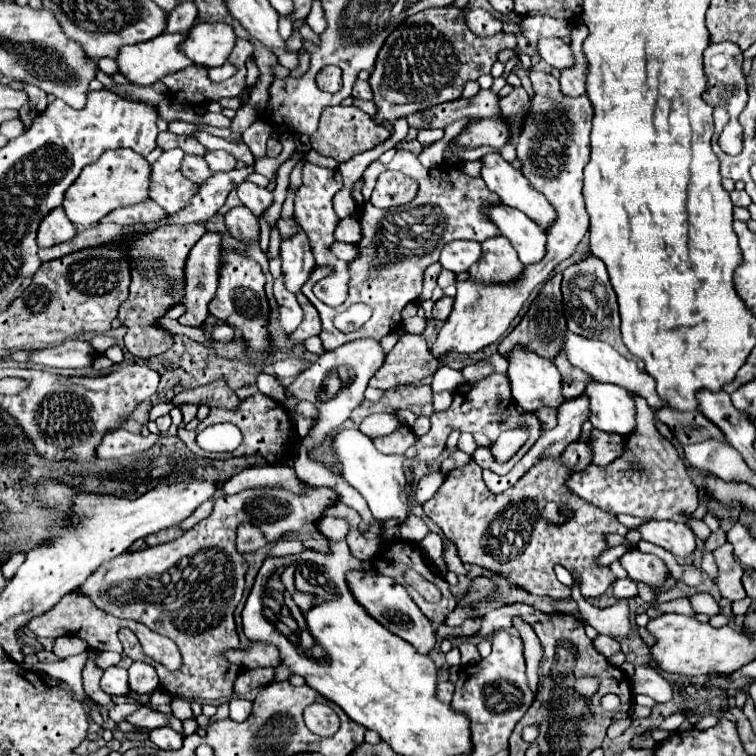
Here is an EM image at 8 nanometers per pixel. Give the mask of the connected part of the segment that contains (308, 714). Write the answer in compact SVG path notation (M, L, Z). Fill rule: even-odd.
M311 703L305 709L305 723L321 737L331 737L339 729L339 717L327 703Z

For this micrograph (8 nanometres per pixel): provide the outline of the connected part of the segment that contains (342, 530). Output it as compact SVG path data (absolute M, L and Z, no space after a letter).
M325 516L317 522L317 529L329 539L345 539L347 523L341 518Z

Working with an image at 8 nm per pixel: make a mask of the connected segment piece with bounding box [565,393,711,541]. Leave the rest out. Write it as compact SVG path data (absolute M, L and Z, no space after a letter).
M629 393L635 401L635 429L623 437L623 455L605 467L587 465L581 473L573 473L567 479L567 489L573 495L601 507L607 513L635 515L641 519L669 519L677 523L688 523L697 537L703 541L709 537L709 527L693 517L699 497L697 487L689 481L685 465L677 455L675 447L657 431L653 421L653 409L647 401L635 393Z

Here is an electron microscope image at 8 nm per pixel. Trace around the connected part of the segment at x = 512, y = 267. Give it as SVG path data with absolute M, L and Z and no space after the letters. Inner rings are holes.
M489 237L481 243L483 255L481 259L469 269L471 279L477 281L511 281L523 263L517 259L515 249L505 237Z

